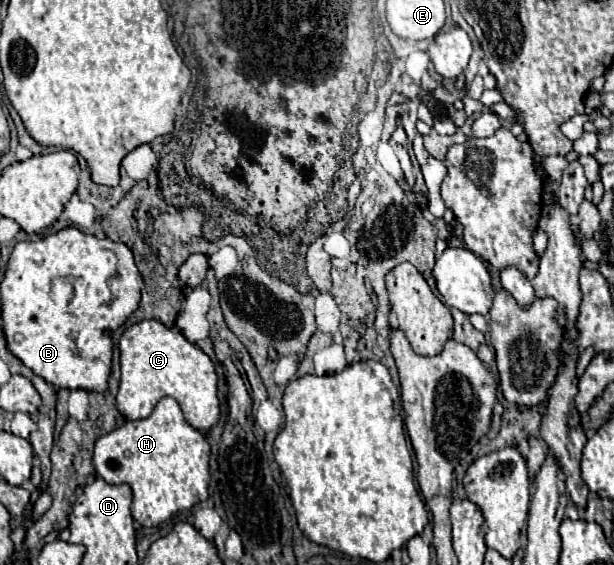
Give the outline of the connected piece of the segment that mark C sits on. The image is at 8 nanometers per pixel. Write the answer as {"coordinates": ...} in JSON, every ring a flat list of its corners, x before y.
{"coordinates":[[142,320,124,330,120,338,122,380,116,394,116,406,128,420,146,418,160,398,172,396,178,400,184,418,196,430,210,430,220,418,216,396,216,370,212,360,192,344,176,328,168,328,158,320]]}

